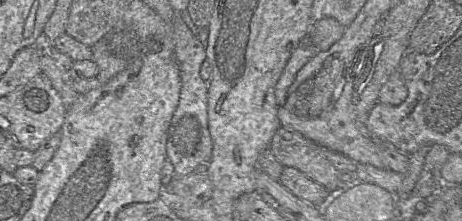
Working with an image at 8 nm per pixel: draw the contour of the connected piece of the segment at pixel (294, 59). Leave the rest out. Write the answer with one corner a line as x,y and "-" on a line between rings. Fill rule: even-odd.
311,32
307,42
302,43
291,54
275,88
276,101
279,106
286,102
288,89
292,85
298,71
320,50
310,41

